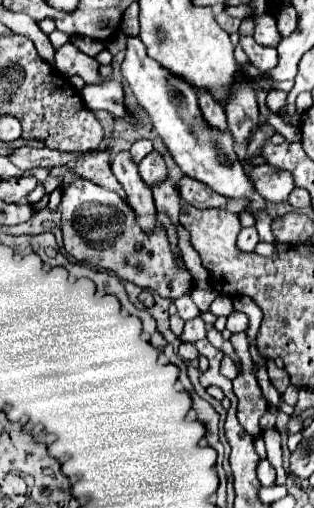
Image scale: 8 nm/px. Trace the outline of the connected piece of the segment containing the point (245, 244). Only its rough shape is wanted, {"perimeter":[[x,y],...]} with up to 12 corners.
{"perimeter":[[242,228],[238,234],[238,248],[252,252],[258,244],[254,228]]}

